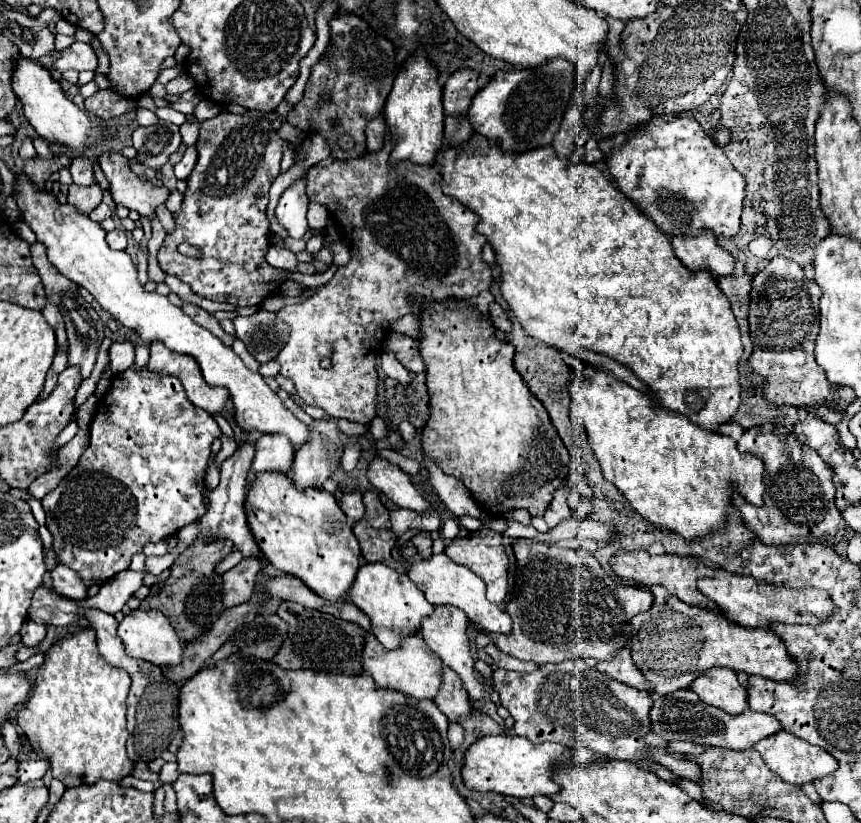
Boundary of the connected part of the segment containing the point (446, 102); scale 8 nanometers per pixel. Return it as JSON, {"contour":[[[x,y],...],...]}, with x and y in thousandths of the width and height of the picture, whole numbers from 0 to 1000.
{"contour":[[[531,86],[526,89],[515,106],[515,132],[517,142],[524,140],[542,140],[547,120],[556,111],[554,106],[554,86]]]}

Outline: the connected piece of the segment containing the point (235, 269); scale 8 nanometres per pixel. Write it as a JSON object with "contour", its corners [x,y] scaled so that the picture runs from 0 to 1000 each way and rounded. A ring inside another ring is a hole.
{"contour":[[[292,135],[289,140],[268,140],[268,137],[254,137],[247,145],[240,145],[233,149],[233,162],[229,169],[229,200],[222,208],[222,215],[217,217],[217,235],[213,239],[210,256],[203,261],[203,283],[194,286],[182,315],[185,324],[192,332],[206,334],[210,341],[222,346],[224,356],[245,366],[259,366],[271,368],[278,373],[285,371],[298,371],[305,361],[310,361],[317,349],[310,344],[329,344],[333,339],[333,332],[326,327],[315,324],[308,317],[308,305],[312,303],[312,271],[308,264],[310,252],[310,235],[317,222],[317,217],[324,213],[324,196],[326,183],[333,176],[322,159],[317,157],[317,149],[305,145],[303,135]],[[208,295],[222,295],[233,305],[231,312],[215,312],[206,305]]]}

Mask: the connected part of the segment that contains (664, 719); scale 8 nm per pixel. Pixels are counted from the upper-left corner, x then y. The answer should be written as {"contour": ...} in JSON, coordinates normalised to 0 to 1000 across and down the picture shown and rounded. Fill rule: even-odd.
{"contour":[[[791,837],[775,844],[761,844],[754,871],[756,871],[756,886],[775,900],[793,898],[793,900],[805,900],[810,905],[828,905],[849,913],[872,910],[884,898],[900,893],[909,886],[907,878],[891,866],[877,866],[868,861],[861,869],[847,869],[833,859],[816,854],[803,837]]]}

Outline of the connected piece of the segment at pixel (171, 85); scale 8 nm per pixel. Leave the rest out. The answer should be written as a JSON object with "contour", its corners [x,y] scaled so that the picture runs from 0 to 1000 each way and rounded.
{"contour":[[[215,89],[192,103],[194,113],[203,113],[203,115],[213,115],[215,111],[220,111],[220,108],[224,108],[224,106],[226,106],[226,98],[224,98],[220,91],[215,91]]]}

